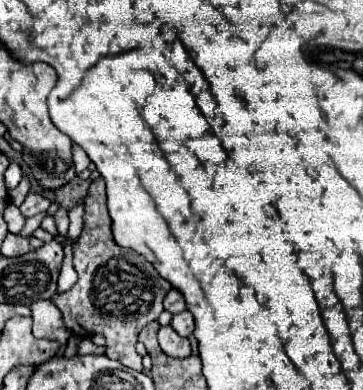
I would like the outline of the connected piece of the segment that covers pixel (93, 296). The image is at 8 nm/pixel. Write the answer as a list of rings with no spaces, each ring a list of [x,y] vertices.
[[[101,176],[93,180],[85,196],[85,224],[75,246],[73,266],[79,274],[79,280],[71,290],[51,298],[61,310],[65,326],[81,338],[101,332],[107,338],[107,356],[141,372],[141,356],[135,352],[137,334],[145,324],[159,318],[163,310],[163,298],[171,290],[171,284],[161,278],[151,262],[147,262],[139,252],[121,248],[113,240],[105,182]]]

